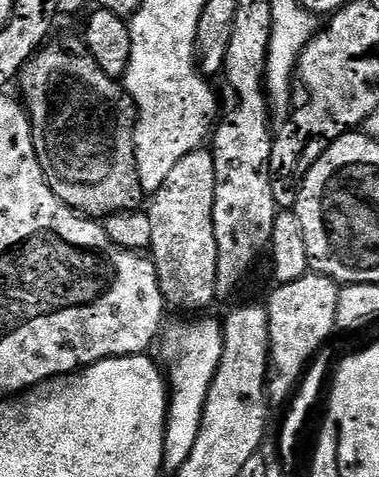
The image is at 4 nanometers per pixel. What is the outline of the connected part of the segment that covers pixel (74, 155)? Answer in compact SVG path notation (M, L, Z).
M81 36L56 37L47 40L20 74L22 93L30 100L28 116L44 179L48 187L52 187L56 199L84 217L105 219L117 213L141 210L144 194L140 187L140 171L136 171L134 98L115 78L100 71L100 63L86 52L86 42Z

